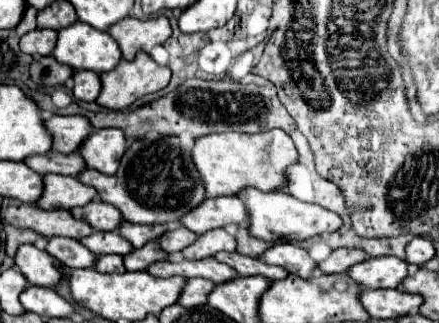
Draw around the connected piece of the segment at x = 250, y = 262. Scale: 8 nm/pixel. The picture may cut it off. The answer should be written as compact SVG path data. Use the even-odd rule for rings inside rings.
M223 251L223 253L217 253L215 259L231 265L241 277L261 275L261 277L267 277L269 281L279 281L279 279L285 279L289 275L289 271L283 269L283 267L273 267L273 265L261 263L261 259L247 257L247 255L241 255L241 253L225 253Z

